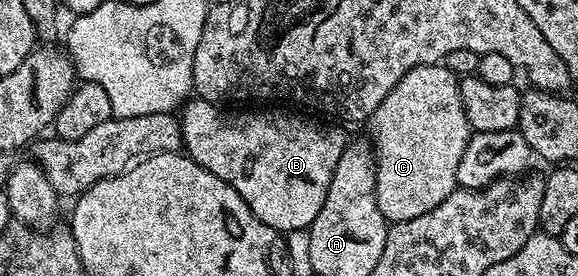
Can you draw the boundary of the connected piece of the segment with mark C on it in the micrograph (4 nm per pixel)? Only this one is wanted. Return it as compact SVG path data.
M441 62L422 64L409 70L409 74L405 74L389 94L385 94L385 102L373 110L369 121L369 140L376 158L375 193L377 206L387 221L421 218L421 214L429 214L433 206L441 206L441 202L455 191L457 162L461 162L461 154L465 154L465 146L473 134L469 118L465 116L465 106L461 106L459 81L460 77L453 75Z

